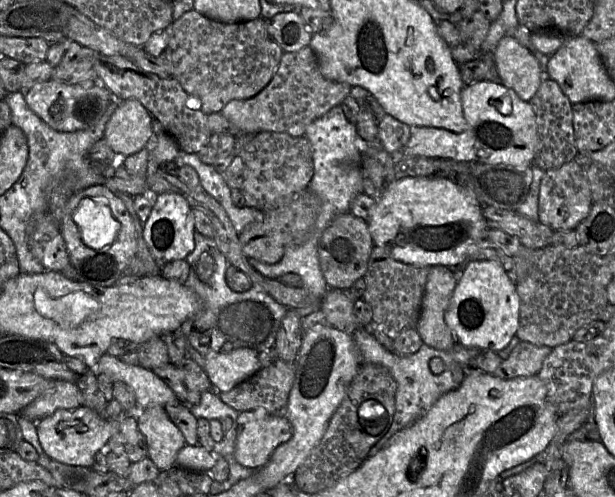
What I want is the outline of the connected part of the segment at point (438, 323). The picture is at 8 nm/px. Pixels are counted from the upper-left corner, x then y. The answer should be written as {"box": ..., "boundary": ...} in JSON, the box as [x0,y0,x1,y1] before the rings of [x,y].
{"box":[417,265,458,350],"boundary":[[[443,265],[432,266],[429,270],[417,330],[424,344],[438,350],[450,350],[455,345],[445,314],[458,276],[457,269]]]}

